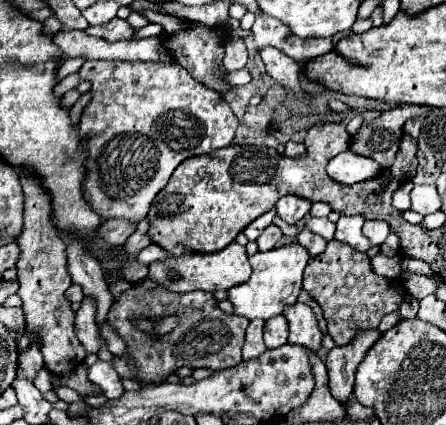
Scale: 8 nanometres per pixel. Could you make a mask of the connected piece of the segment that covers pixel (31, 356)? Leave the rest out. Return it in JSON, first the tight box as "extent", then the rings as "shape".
{"extent":[23,335,43,381],"shape":[[[31,335],[31,351],[23,355],[23,375],[27,375],[27,379],[33,381],[41,367],[43,367],[43,355],[39,351],[39,343],[35,343],[35,335]]]}

